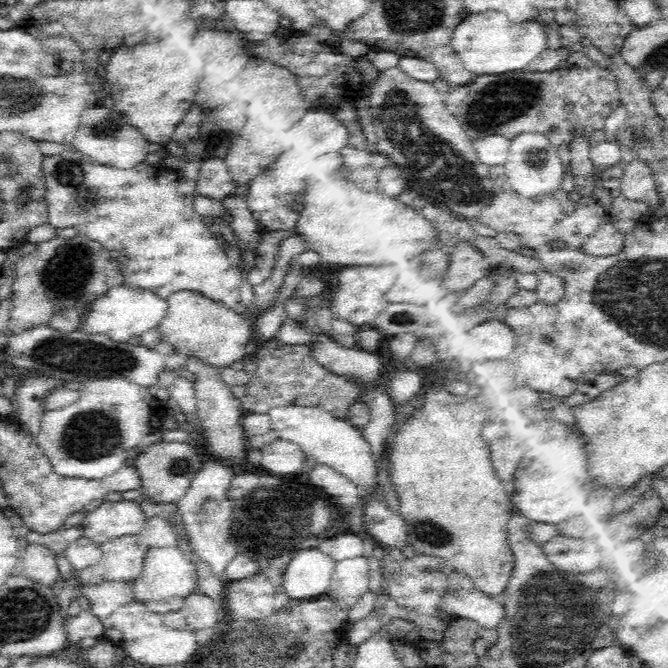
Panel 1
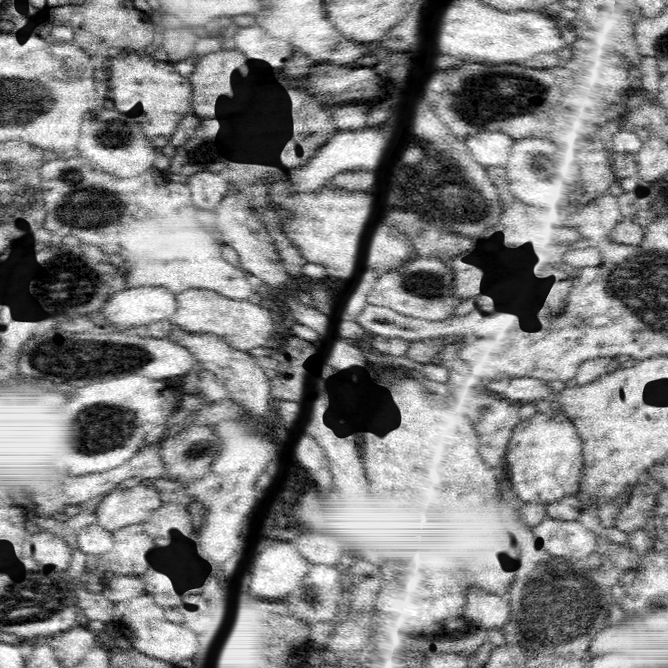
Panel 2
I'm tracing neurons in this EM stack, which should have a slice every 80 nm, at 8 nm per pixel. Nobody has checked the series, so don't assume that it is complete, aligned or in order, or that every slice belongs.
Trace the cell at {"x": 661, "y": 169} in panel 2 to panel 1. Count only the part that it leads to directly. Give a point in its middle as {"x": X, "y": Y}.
{"x": 638, "y": 182}

